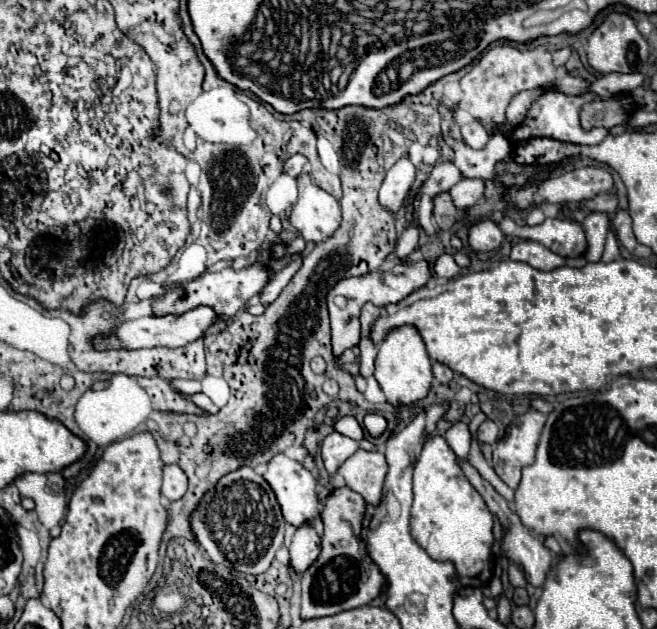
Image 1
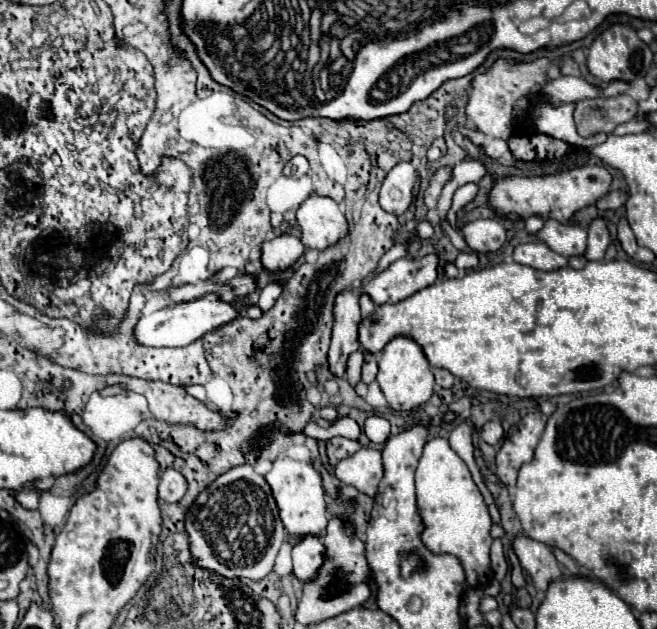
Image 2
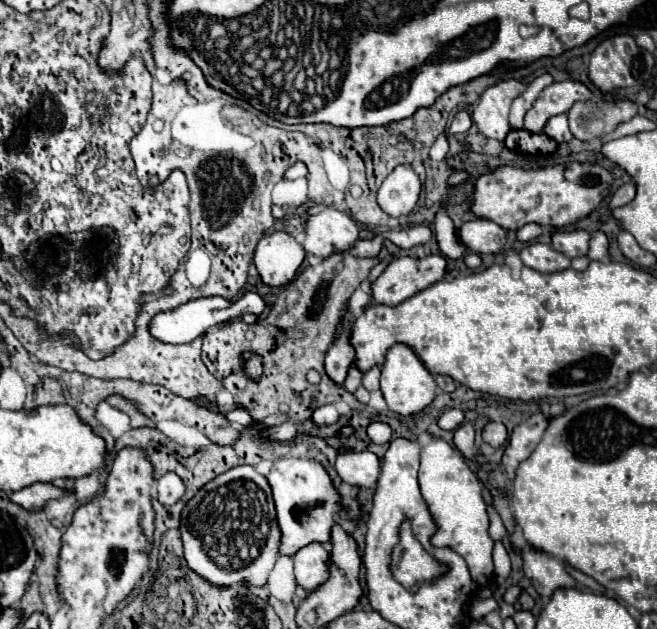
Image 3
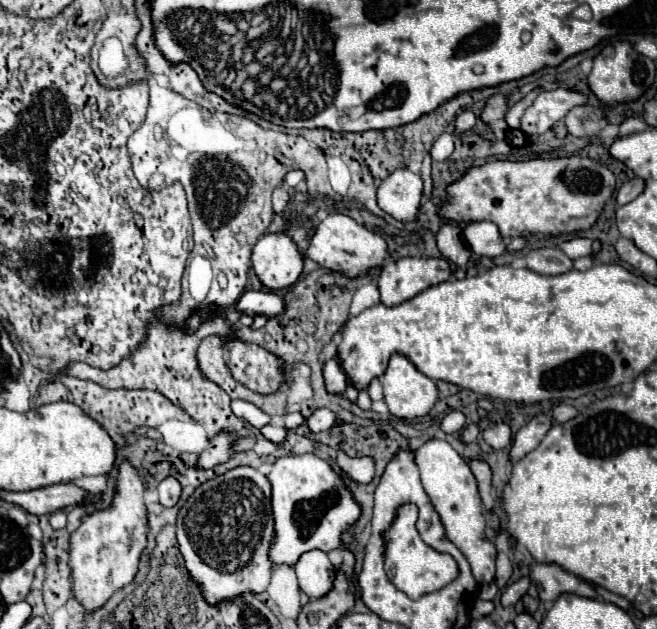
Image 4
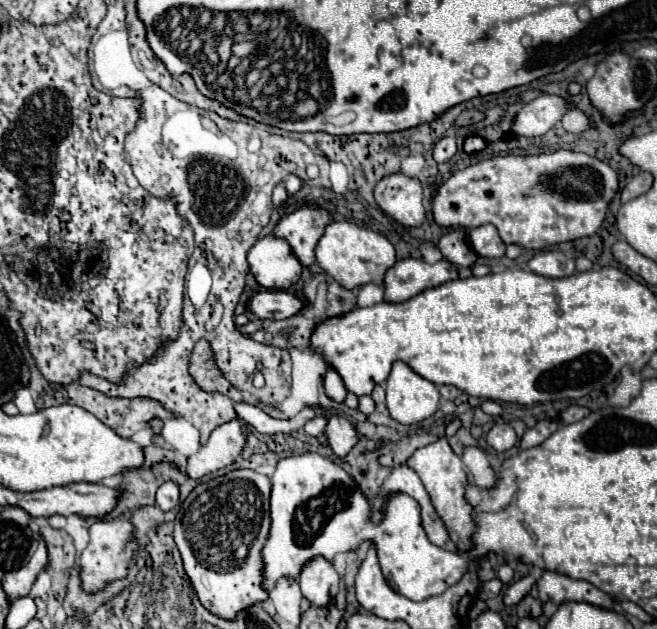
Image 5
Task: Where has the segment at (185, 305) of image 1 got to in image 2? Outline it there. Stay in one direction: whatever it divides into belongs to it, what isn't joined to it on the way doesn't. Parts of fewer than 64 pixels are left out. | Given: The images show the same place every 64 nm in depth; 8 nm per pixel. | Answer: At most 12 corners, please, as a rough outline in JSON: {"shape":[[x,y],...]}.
{"shape":[[236,276],[226,282],[232,294],[248,296],[254,288],[254,276]]}

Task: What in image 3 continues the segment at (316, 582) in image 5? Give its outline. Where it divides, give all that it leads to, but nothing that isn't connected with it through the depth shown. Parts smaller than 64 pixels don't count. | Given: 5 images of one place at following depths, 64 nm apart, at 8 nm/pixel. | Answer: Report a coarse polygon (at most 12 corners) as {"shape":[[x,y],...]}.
{"shape":[[322,544],[294,556],[296,582],[314,592],[328,580],[330,556]]}

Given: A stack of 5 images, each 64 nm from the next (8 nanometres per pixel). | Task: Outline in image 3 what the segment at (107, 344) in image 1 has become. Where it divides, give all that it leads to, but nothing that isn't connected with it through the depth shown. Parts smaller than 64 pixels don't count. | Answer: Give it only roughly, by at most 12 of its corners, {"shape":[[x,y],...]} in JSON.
{"shape":[[246,292],[236,302],[220,296],[190,300],[160,312],[150,332],[186,344],[236,316],[266,308]]}

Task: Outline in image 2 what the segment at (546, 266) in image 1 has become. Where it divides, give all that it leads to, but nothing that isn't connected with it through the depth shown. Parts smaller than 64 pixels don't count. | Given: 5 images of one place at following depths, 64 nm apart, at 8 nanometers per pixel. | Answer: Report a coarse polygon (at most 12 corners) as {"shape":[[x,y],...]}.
{"shape":[[544,242],[520,244],[514,250],[518,264],[536,270],[558,270],[568,260]]}

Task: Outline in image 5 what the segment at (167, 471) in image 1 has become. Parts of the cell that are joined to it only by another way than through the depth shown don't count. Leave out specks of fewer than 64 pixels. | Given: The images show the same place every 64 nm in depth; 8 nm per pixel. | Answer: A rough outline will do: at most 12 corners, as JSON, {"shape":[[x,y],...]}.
{"shape":[[174,482],[158,488],[156,502],[162,510],[172,510],[178,502]]}

